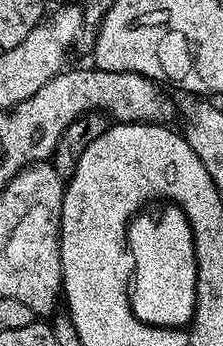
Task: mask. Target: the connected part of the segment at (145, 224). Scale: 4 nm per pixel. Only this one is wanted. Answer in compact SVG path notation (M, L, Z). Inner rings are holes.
M163 204L156 211L146 209L139 212L132 221L133 231L130 243L130 252L136 265L142 263L142 255L146 259L158 259L162 267L154 267L150 275L142 279L142 295L146 299L170 299L174 295L172 309L176 313L174 319L170 319L170 327L187 326L193 319L195 305L198 296L198 271L195 268L194 235L191 233L190 222L186 215L174 204ZM135 239L135 240L134 240ZM138 243L146 243L141 247Z

